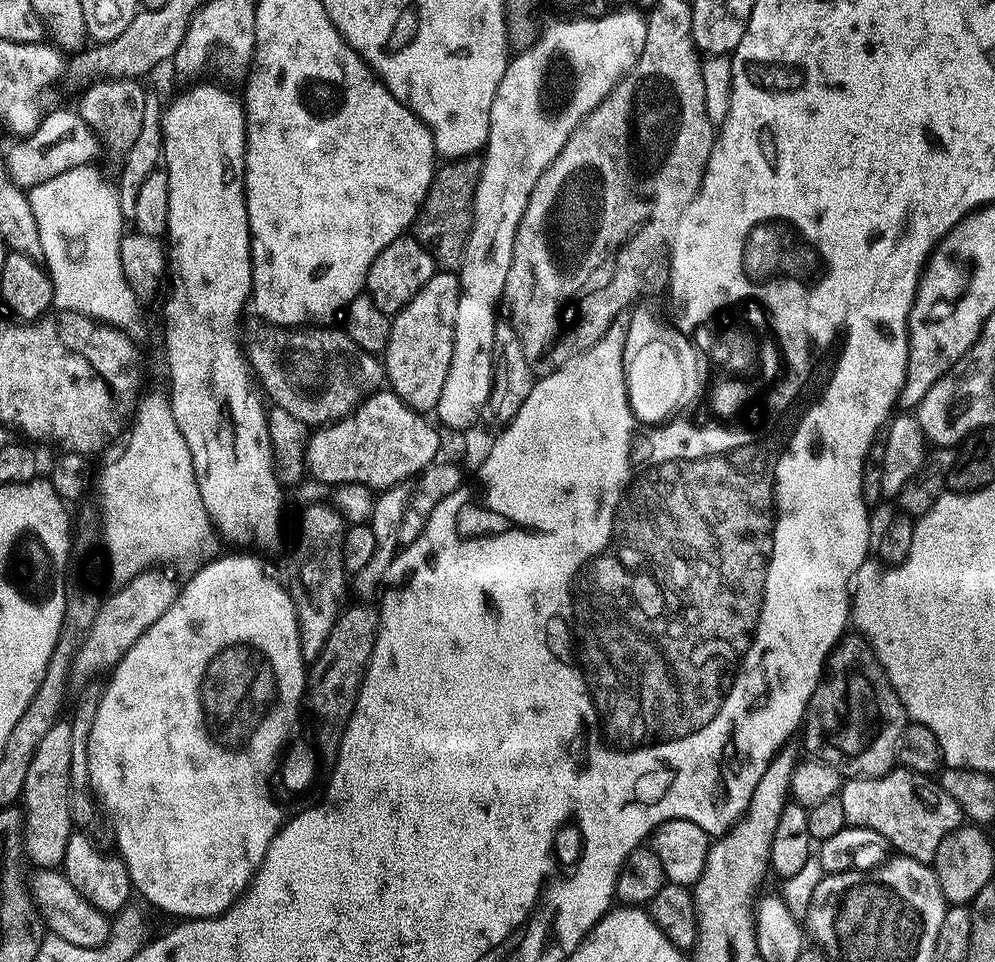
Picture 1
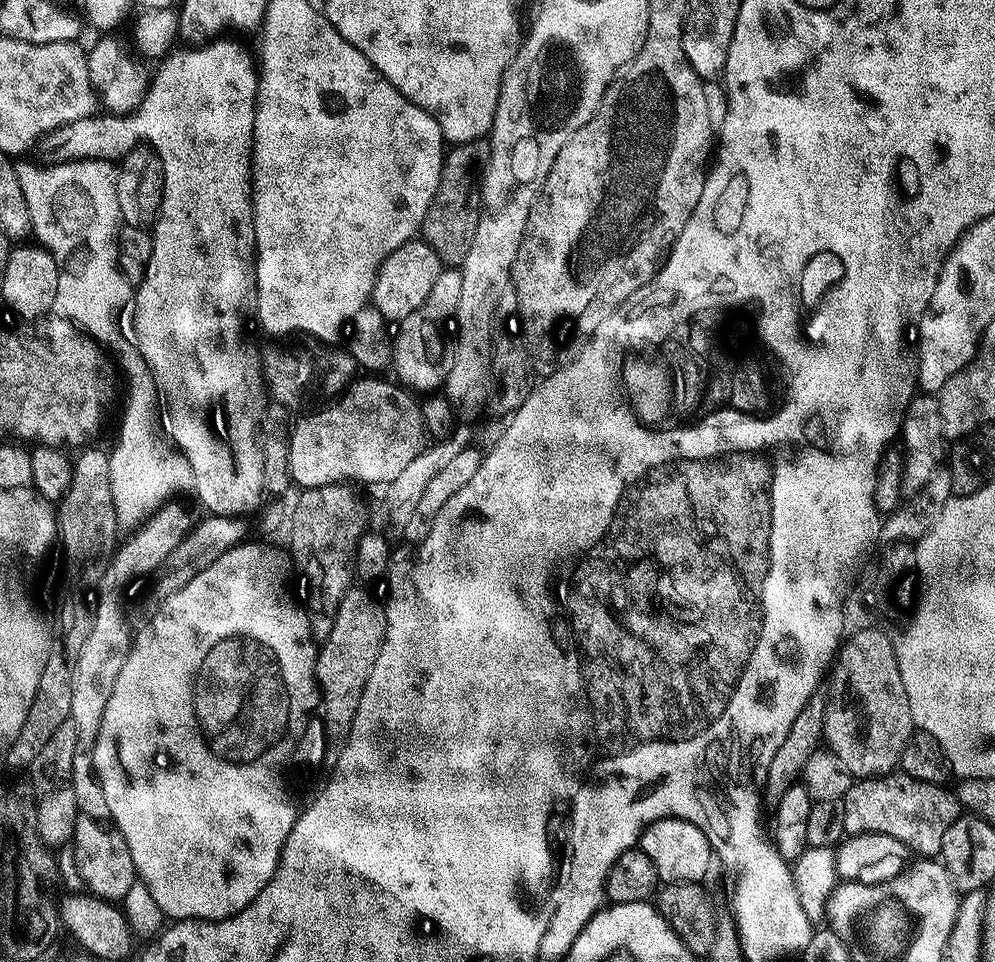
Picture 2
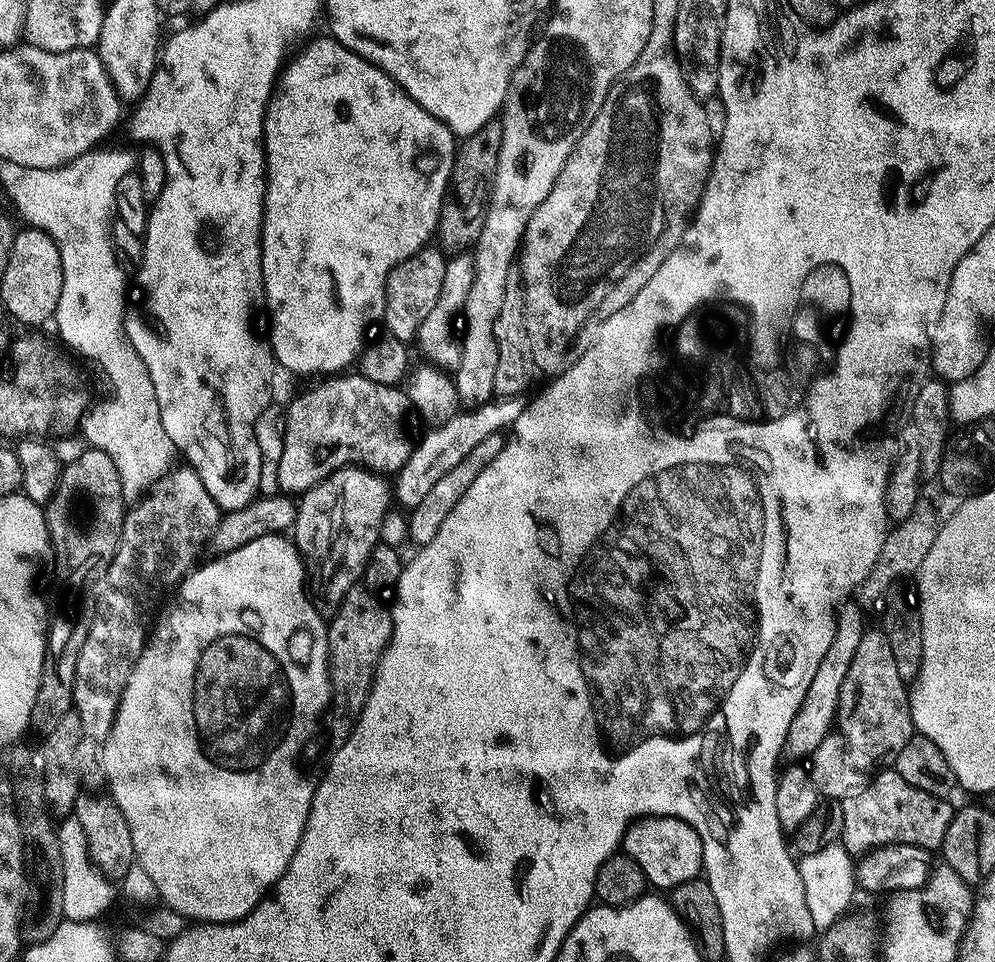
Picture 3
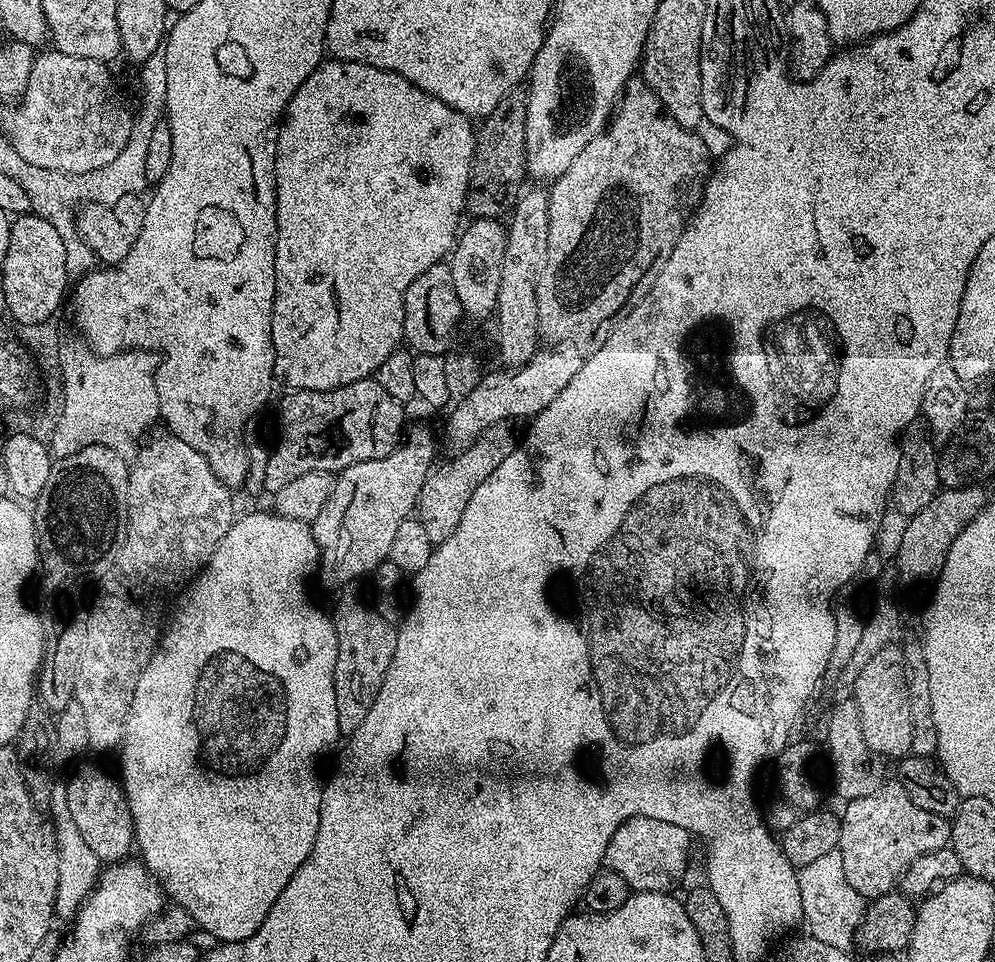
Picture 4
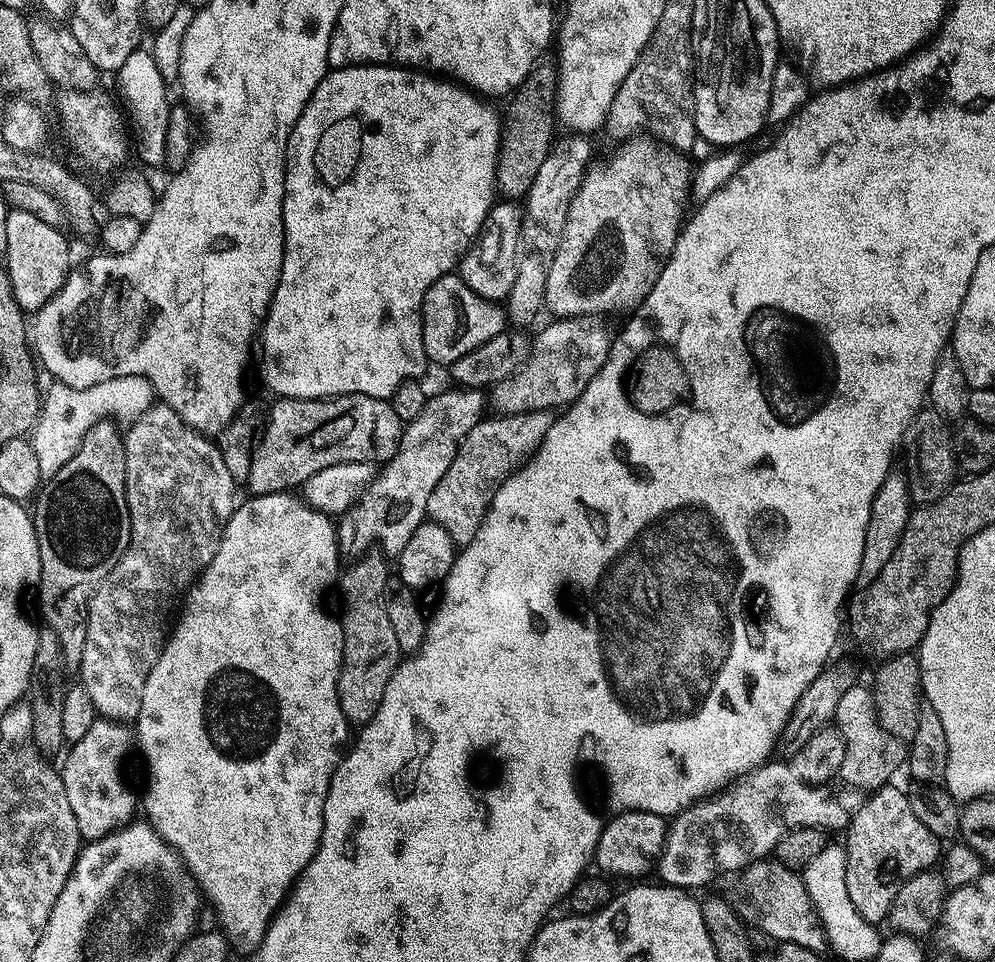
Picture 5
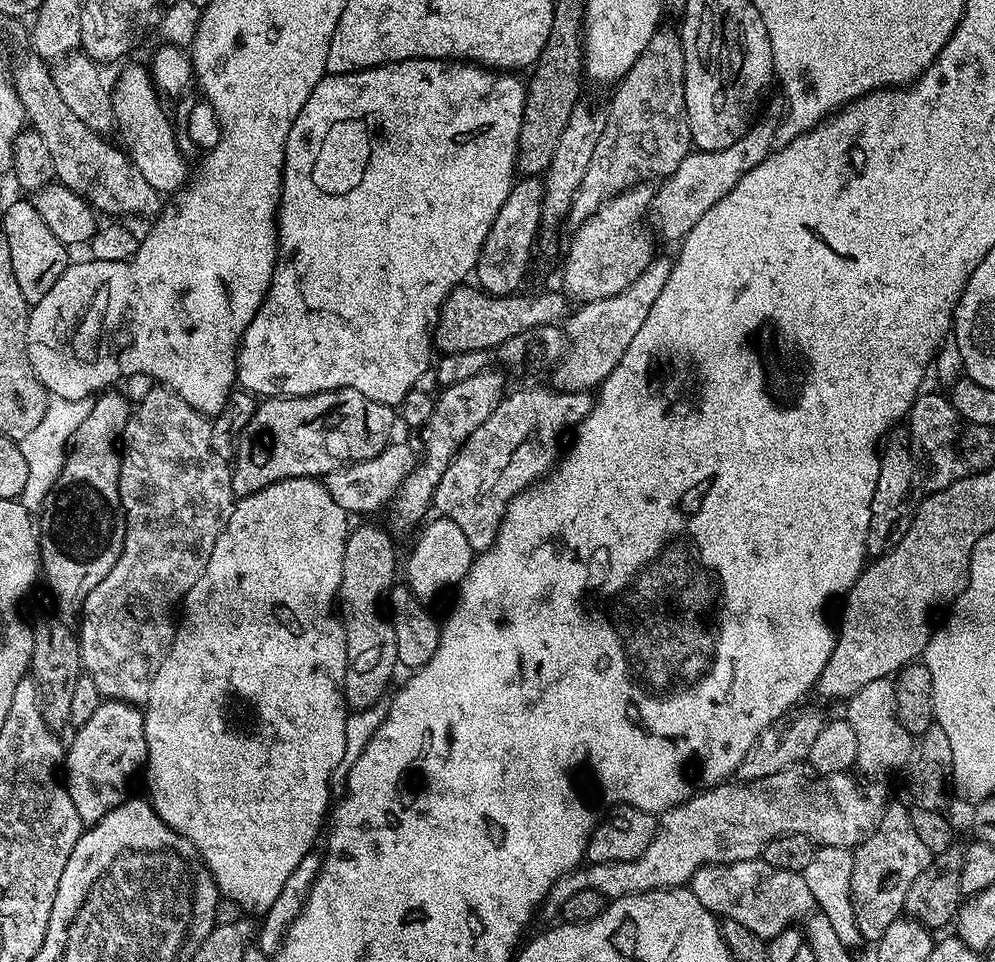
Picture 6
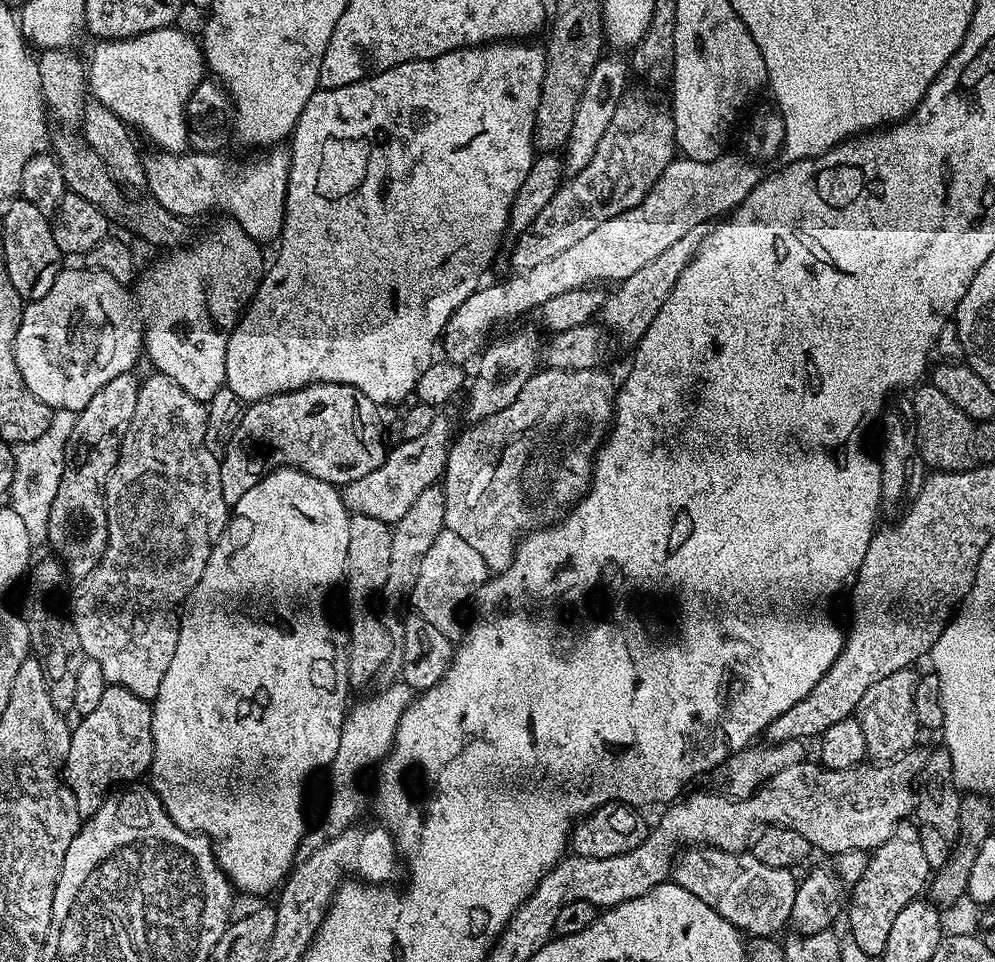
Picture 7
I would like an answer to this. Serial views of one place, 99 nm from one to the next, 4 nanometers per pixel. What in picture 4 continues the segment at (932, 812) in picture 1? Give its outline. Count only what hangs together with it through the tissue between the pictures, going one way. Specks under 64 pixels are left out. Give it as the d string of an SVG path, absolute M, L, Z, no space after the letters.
M881 783L874 794L854 798L843 805L840 817L840 846L846 882L858 890L865 901L885 896L899 885L904 871L924 854L942 850L952 843L952 822L947 816L922 810L898 783Z

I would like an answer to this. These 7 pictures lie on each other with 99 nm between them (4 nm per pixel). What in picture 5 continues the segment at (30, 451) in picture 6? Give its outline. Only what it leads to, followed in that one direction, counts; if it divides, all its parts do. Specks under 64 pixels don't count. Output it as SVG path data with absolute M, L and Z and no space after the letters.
M115 376L88 388L72 388L59 382L53 385L49 392L47 389L43 393L40 416L30 433L34 454L38 457L38 470L44 478L58 474L58 470L74 458L84 436L98 422L134 421L154 403L152 384L144 376Z

